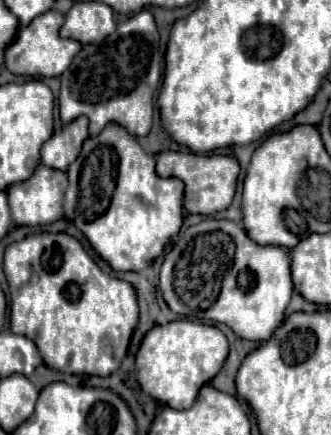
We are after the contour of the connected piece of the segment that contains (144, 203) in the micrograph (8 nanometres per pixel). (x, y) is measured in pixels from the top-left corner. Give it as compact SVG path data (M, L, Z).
M109 123L97 137L83 143L79 157L67 167L69 187L65 191L65 217L89 239L93 249L115 271L141 271L159 257L183 223L183 185L177 177L163 179L155 173L155 157L145 153L141 145L121 125Z

